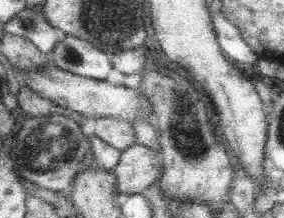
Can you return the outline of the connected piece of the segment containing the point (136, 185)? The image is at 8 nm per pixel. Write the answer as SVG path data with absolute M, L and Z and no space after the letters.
M136 142L122 152L114 174L118 176L118 188L122 194L138 196L158 182L158 178L162 176L162 168L162 152Z

